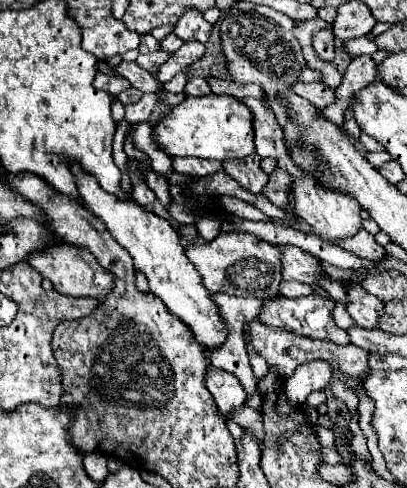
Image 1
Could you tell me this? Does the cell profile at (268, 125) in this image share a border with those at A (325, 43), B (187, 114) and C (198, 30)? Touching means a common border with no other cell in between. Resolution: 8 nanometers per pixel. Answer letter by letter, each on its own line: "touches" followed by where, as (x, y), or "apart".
A: apart
B: touches (253, 123)
C: apart

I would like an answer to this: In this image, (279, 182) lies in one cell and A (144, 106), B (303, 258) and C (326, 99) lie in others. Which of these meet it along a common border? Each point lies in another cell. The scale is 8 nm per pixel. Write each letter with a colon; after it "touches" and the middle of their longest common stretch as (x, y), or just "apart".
A: apart
B: apart
C: apart

